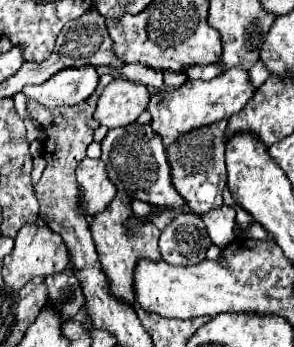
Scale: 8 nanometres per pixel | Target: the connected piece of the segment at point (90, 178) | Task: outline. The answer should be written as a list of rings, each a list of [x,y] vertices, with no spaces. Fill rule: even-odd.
[[[82,159],[76,169],[76,179],[78,179],[78,189],[80,189],[80,207],[84,215],[96,215],[104,211],[110,201],[116,195],[114,183],[106,177],[104,165],[100,159]]]

